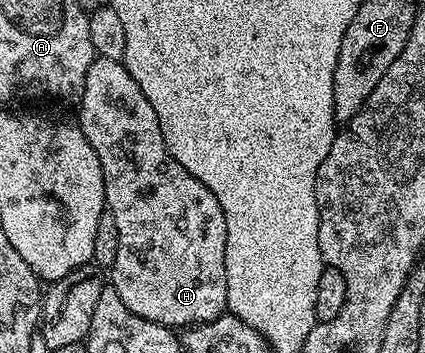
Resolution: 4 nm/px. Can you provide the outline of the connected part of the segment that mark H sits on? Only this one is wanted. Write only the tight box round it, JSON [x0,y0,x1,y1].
[77,57,227,329]

